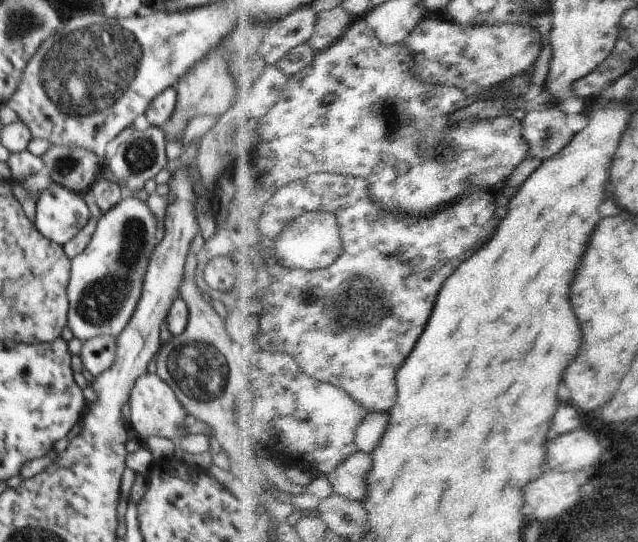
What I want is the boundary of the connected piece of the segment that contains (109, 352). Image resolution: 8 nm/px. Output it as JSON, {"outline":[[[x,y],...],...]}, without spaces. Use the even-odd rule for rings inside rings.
{"outline":[[[100,335],[83,341],[79,356],[88,373],[98,377],[112,367],[116,357],[116,340],[116,337]]]}

